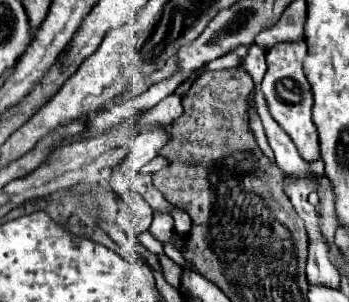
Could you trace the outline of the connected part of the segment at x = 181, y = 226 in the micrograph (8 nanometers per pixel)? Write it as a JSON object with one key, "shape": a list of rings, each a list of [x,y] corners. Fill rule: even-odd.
{"shape":[[[173,206],[173,208],[171,208],[171,216],[173,216],[173,220],[175,220],[175,230],[177,230],[179,234],[187,234],[189,228],[192,226],[191,216],[187,214],[187,210]]]}

